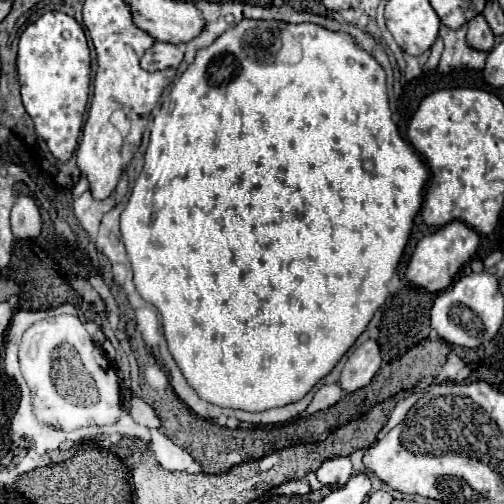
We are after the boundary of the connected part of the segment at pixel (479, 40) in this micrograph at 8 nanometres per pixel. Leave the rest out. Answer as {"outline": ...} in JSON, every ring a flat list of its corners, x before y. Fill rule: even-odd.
{"outline":[[482,14,468,22,468,44,476,50,492,50,496,44,496,36]]}

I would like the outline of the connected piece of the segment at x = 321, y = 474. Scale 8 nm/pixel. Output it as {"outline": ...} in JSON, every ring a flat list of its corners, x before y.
{"outline":[[348,456,326,460,326,462,316,470,316,476,318,476,318,480,320,480,324,486,340,488,340,486,344,486,344,484,350,480,350,476,352,476,352,462,350,462]]}

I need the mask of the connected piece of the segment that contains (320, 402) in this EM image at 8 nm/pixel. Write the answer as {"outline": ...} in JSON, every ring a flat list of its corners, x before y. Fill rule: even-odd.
{"outline":[[326,384,326,386,322,386,322,388,316,392,314,400,310,402,310,406,306,408,304,414,310,416,310,414,316,414,316,412,320,412,320,410,326,410,326,408,334,406,340,398,342,398,342,388,340,388,338,384]]}

